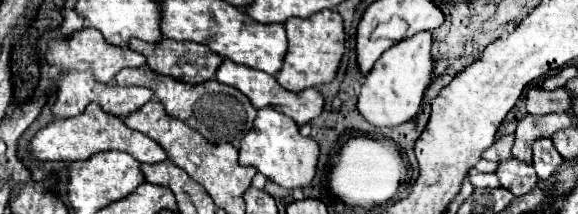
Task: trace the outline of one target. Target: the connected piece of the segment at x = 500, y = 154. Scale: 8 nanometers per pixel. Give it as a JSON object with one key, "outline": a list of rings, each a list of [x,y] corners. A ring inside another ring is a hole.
{"outline":[[[514,134],[502,136],[484,152],[484,158],[492,160],[492,162],[502,162],[502,160],[512,158],[512,144],[514,144]]]}

